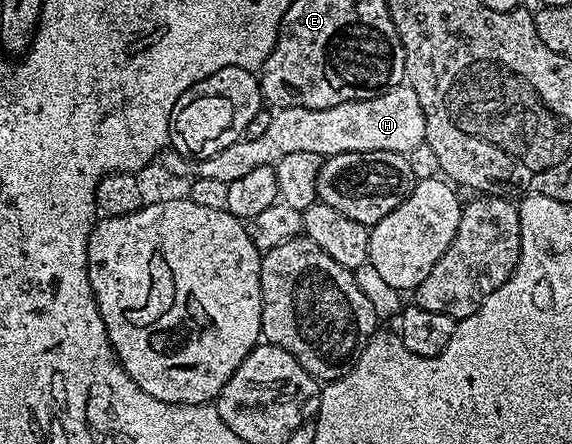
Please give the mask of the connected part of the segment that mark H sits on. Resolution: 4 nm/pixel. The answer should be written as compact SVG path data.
M401 86L391 88L388 92L383 92L381 96L375 96L369 100L355 100L354 102L342 102L342 106L330 106L326 110L310 110L309 108L282 108L273 115L270 126L259 138L242 138L238 142L234 142L230 146L226 146L226 150L218 150L218 154L203 157L199 161L200 164L194 170L196 176L202 178L218 178L218 182L234 182L238 178L243 178L245 174L250 174L250 170L258 170L258 166L266 166L267 164L275 166L279 161L288 154L303 153L318 154L321 158L337 156L338 154L346 154L347 152L403 152L405 154L412 152L420 144L425 143L424 135L426 134L426 118L422 114L422 102L418 102L418 94L414 94L411 86Z

